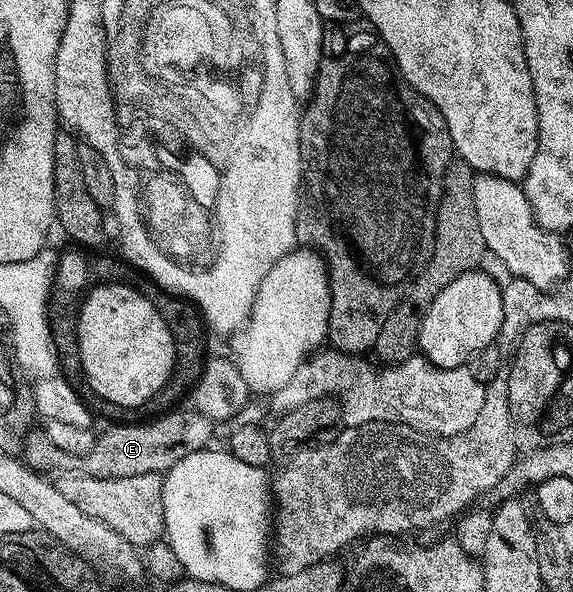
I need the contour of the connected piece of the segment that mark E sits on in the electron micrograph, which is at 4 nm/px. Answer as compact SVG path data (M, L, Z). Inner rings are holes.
M176 407L147 420L151 421L145 422L144 425L108 424L108 429L96 436L93 447L84 457L74 457L65 451L57 451L57 447L53 447L53 443L47 438L46 432L32 431L27 435L21 457L29 468L42 475L51 475L56 471L78 471L86 477L97 479L129 479L133 475L162 475L177 463L181 463L185 455L193 455L193 451L201 451L212 444L213 423L193 408Z

